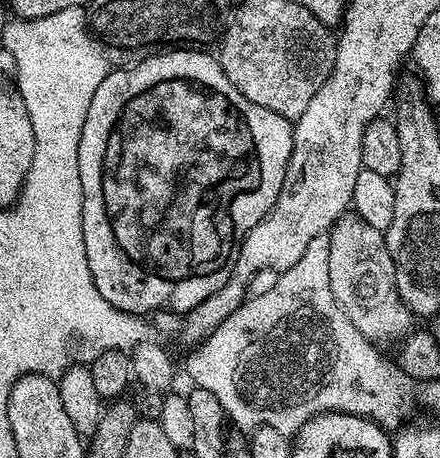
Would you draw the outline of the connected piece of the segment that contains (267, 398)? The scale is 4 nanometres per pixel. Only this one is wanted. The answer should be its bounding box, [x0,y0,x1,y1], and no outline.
[187,236,413,438]

